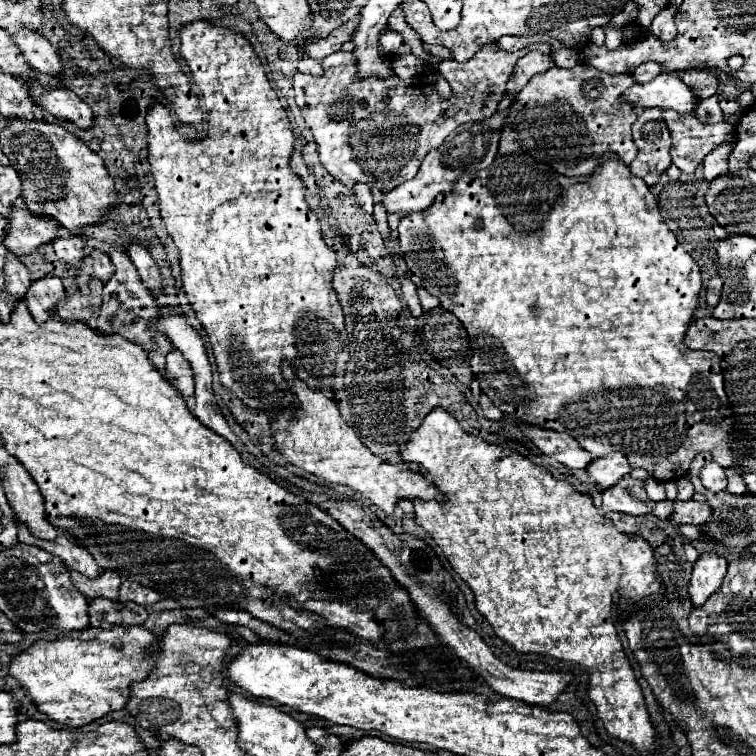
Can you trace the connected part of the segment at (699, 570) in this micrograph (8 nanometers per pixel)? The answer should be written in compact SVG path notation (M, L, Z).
M714 552L702 554L696 560L694 572L692 572L692 578L688 584L688 594L696 608L704 606L704 602L710 598L710 594L714 594L722 586L726 568L728 568L728 560Z

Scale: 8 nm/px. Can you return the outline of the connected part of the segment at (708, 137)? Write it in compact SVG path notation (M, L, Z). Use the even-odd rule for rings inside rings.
M664 110L664 122L672 134L672 162L684 174L692 174L702 158L722 146L726 136L734 130L734 124L730 122L702 124L694 116L680 116L672 110Z

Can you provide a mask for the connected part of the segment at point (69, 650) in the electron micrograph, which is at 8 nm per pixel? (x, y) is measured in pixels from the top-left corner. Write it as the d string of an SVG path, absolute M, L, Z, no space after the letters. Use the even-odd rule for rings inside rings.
M112 626L92 640L60 636L56 640L36 640L24 652L12 656L10 676L26 690L34 706L50 720L66 726L84 726L112 710L122 710L130 698L128 684L144 680L152 668L146 652L156 644L156 636L144 626Z

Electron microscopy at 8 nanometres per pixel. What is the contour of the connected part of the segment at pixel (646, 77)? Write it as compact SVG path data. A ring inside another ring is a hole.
M644 62L644 64L640 64L640 66L632 72L632 76L634 76L636 82L650 82L650 80L654 80L660 72L662 72L662 68L660 68L658 64L654 64L654 62Z

